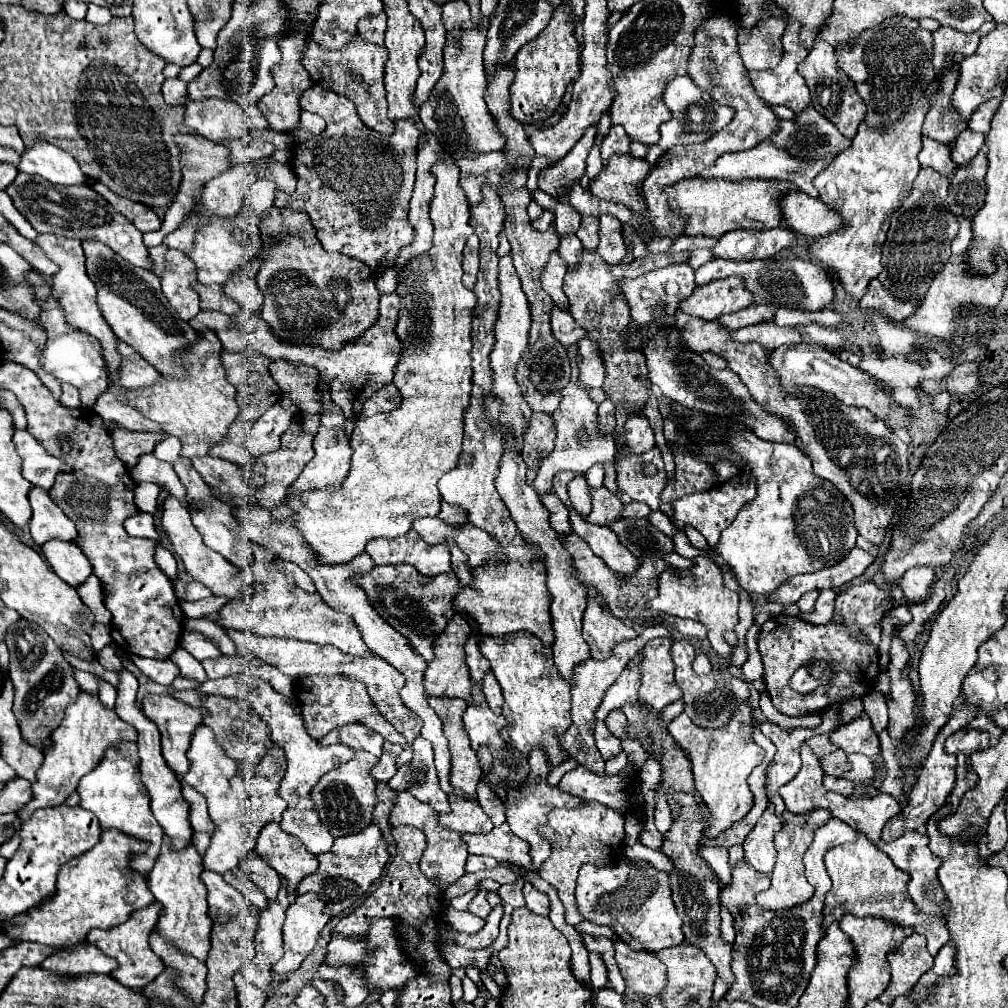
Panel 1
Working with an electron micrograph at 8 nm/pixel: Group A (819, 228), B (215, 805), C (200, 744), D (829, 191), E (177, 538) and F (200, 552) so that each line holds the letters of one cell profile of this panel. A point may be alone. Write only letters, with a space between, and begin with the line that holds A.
A
B C
D
E F

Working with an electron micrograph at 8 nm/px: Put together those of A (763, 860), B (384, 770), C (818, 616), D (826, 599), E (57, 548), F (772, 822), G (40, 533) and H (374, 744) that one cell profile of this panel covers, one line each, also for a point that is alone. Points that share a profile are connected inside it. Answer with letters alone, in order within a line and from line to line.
A F
B
C D
E
G
H

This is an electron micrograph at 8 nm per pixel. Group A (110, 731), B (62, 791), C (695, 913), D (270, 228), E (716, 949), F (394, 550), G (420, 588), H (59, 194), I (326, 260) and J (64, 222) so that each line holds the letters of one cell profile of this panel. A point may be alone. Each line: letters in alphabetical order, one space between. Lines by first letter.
A B
C E
D I
F
G
H J

